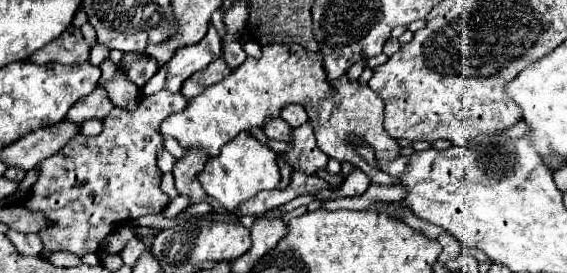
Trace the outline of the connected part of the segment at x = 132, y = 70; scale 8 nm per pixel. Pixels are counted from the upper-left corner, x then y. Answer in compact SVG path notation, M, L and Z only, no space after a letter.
M133 53L133 55L125 55L123 59L125 63L125 75L129 77L129 81L133 81L137 87L143 87L155 73L157 73L157 63L153 59L145 59L145 55L141 53Z

